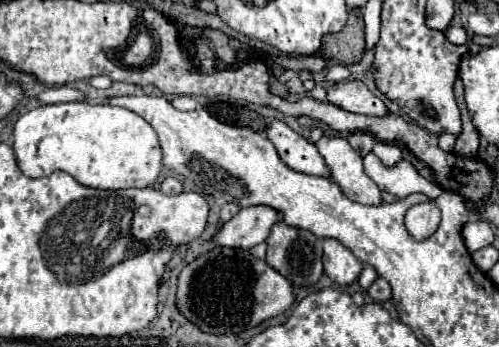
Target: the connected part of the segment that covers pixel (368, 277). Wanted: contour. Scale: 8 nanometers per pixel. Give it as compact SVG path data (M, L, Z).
M365 265L363 273L359 275L359 285L361 285L361 289L363 289L363 291L367 291L367 289L369 289L369 285L371 285L377 277L379 277L379 275L377 275L377 271L375 271L371 265Z

